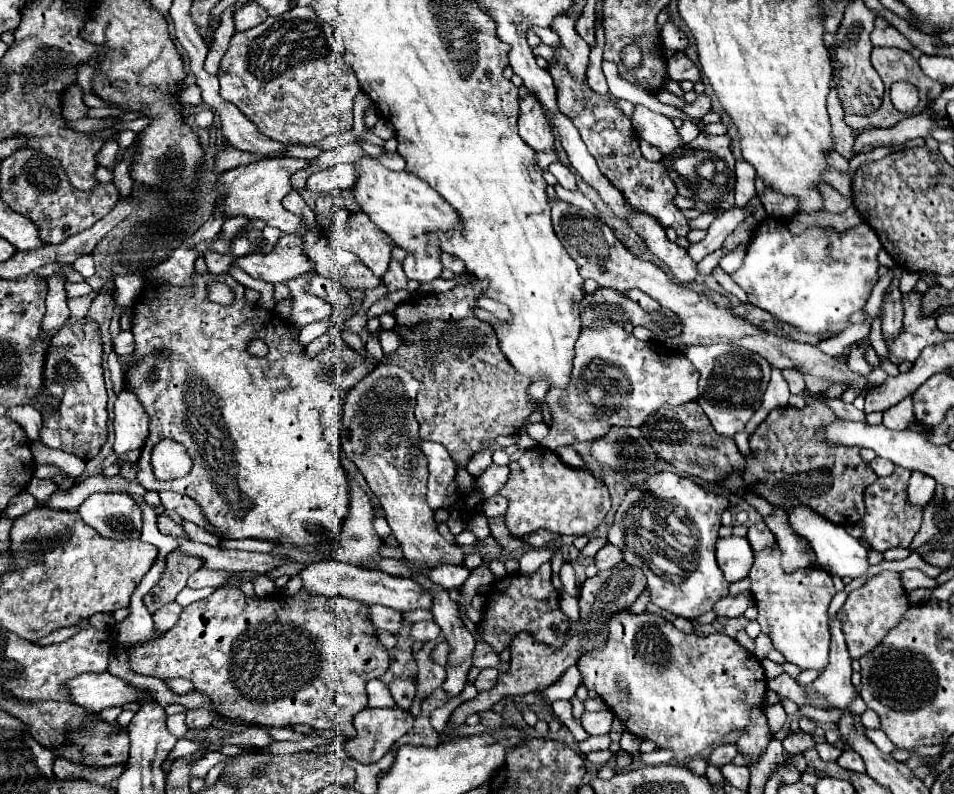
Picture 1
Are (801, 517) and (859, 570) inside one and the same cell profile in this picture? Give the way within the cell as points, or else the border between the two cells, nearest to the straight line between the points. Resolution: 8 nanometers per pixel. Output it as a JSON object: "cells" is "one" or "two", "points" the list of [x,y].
{"cells":"one","points":[[828,548]]}

